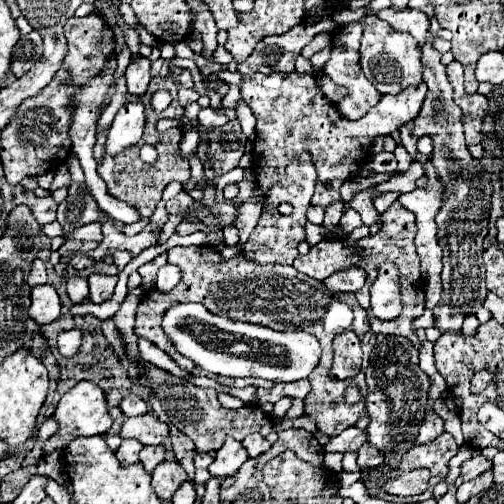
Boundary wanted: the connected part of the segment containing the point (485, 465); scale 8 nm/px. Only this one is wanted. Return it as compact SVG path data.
M483 454L481 456L473 456L471 460L463 462L463 468L461 468L461 476L463 480L473 480L477 476L481 476L483 472L491 470L493 468L493 462L489 458L485 458Z

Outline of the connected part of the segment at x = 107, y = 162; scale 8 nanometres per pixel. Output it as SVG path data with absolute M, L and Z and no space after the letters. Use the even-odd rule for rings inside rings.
M157 76L157 78L151 80L151 88L149 88L149 90L157 90L157 88L165 88L165 90L169 90L169 94L173 96L169 108L163 110L163 112L157 112L157 114L147 114L147 124L145 124L143 138L141 138L135 146L127 148L125 152L121 152L121 154L117 154L117 156L103 154L101 162L97 164L97 172L99 172L99 176L105 180L105 184L111 186L111 194L113 194L115 198L119 198L119 200L125 200L128 204L133 204L133 206L139 210L141 218L149 218L149 216L153 214L157 202L161 200L163 188L165 188L169 182L173 182L173 180L177 180L177 182L187 182L187 180L189 180L189 162L179 156L179 140L181 140L181 136L183 136L183 130L181 130L181 128L171 128L171 130L165 130L165 132L157 132L157 128L155 128L155 122L157 122L159 118L163 118L163 116L183 116L183 108L181 108L179 102L177 102L177 84L173 84L171 80L163 80L163 78ZM145 144L151 144L151 146L157 148L157 154L159 154L157 162L153 162L153 164L141 162L141 158L139 158L139 148L145 146Z

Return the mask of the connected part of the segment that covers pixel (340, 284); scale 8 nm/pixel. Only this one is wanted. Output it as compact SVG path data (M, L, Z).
M347 268L331 274L329 278L323 280L327 290L331 292L357 292L365 284L365 270L361 268Z

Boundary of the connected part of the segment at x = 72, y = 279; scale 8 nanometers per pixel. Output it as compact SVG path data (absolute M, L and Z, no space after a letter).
M67 266L67 272L69 272L67 294L69 294L69 298L71 298L73 304L83 304L89 298L89 284L87 284L87 280L75 276L77 272L71 266Z

